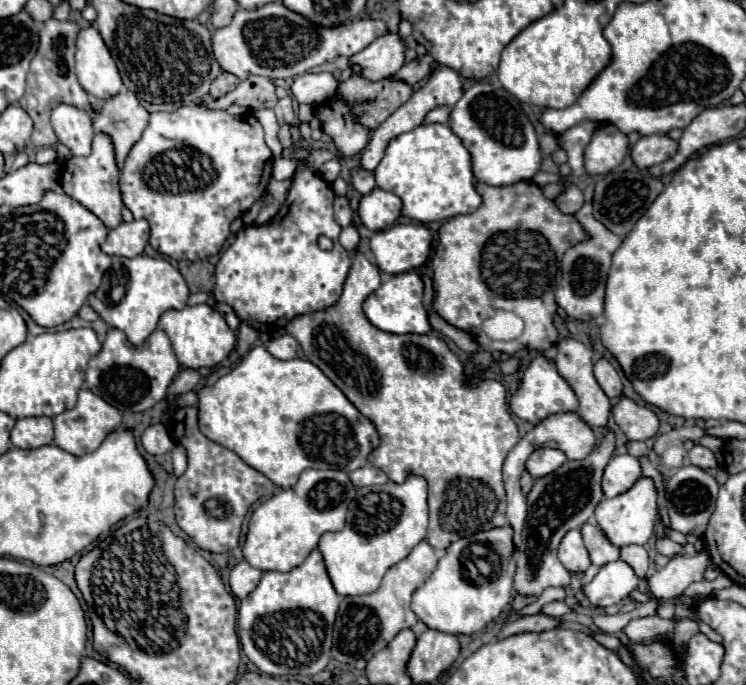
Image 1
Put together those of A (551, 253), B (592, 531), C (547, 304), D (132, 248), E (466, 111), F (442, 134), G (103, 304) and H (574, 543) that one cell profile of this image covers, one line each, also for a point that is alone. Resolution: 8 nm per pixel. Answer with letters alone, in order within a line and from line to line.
A C
B
D
E
F
G
H

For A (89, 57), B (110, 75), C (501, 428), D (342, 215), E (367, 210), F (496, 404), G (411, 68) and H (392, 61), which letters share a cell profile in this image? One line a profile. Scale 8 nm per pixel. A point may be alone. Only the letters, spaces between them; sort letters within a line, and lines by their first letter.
A B
C F
D
E
G
H

